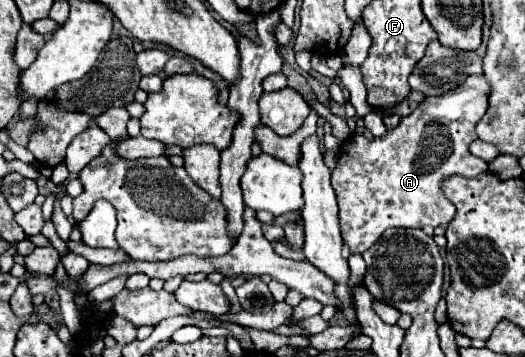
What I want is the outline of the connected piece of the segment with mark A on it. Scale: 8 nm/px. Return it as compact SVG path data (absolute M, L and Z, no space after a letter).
M471 76L455 90L425 98L417 110L401 120L401 124L387 132L383 138L373 138L371 142L363 134L347 138L339 152L337 166L331 173L331 184L341 212L341 238L353 254L363 254L369 250L387 228L423 228L423 226L447 226L455 216L455 204L447 200L441 190L441 182L449 176L477 176L487 170L487 162L469 152L469 144L477 140L475 126L483 118L489 106L489 82L485 76Z

